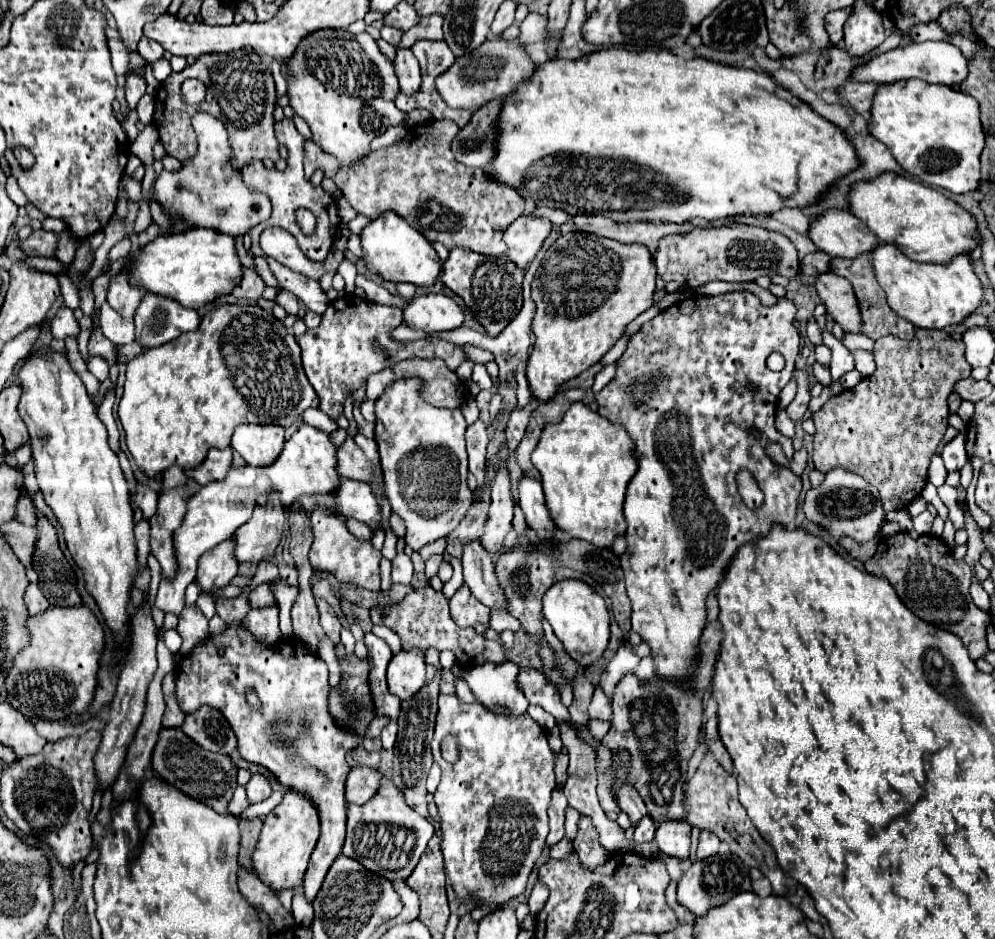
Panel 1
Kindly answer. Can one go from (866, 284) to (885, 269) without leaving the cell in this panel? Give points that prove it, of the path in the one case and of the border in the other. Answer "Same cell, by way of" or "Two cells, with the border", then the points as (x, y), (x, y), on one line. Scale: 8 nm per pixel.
Two cells, with the border (869, 255), (874, 265), (876, 278), (886, 293), (890, 308), (900, 318), (904, 318), (904, 320), (913, 324), (915, 329)

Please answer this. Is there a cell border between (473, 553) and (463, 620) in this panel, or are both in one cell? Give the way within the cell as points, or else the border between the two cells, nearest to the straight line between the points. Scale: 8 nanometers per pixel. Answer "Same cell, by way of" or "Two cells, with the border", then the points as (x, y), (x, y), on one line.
Two cells, with the border (464, 584), (470, 588), (472, 596), (478, 602), (484, 604), (485, 607), (491, 608), (491, 610)

